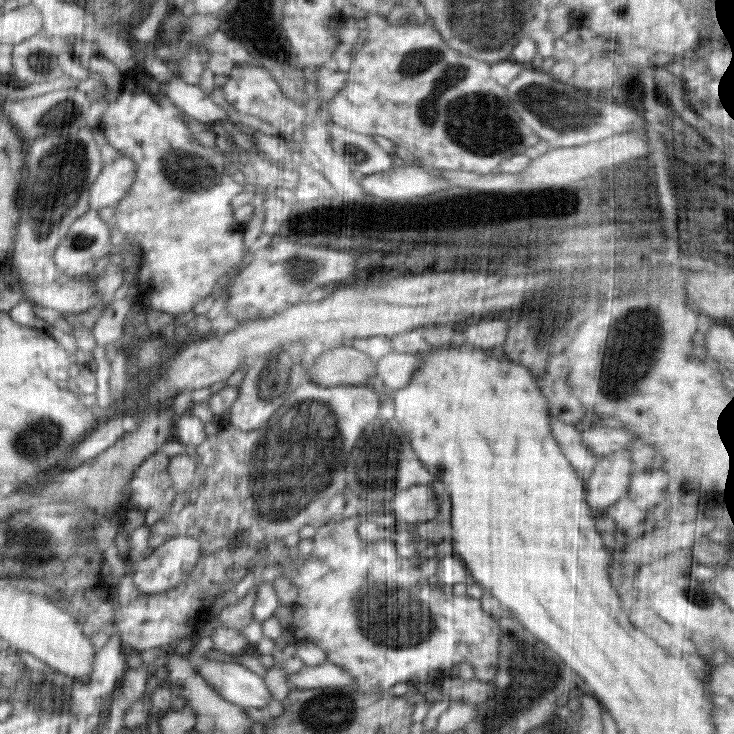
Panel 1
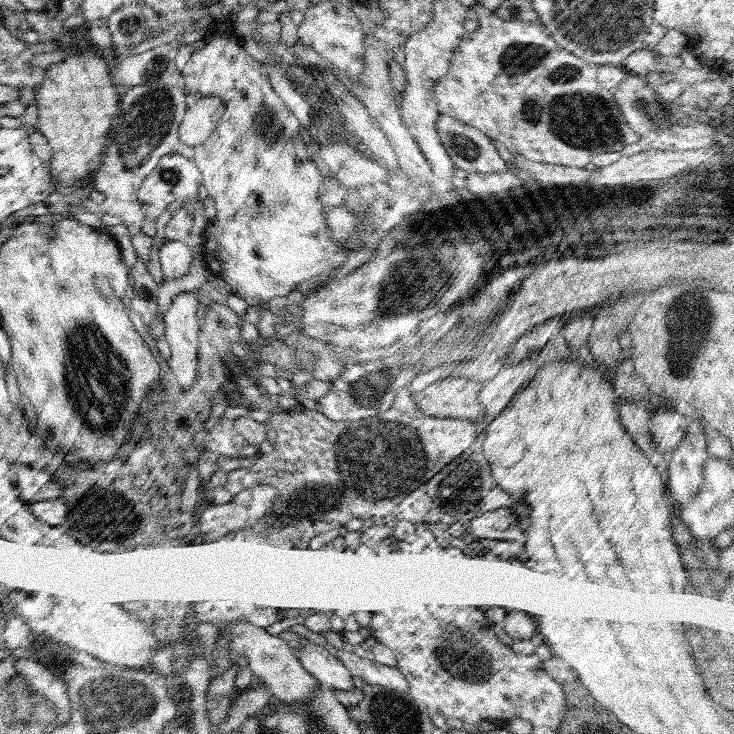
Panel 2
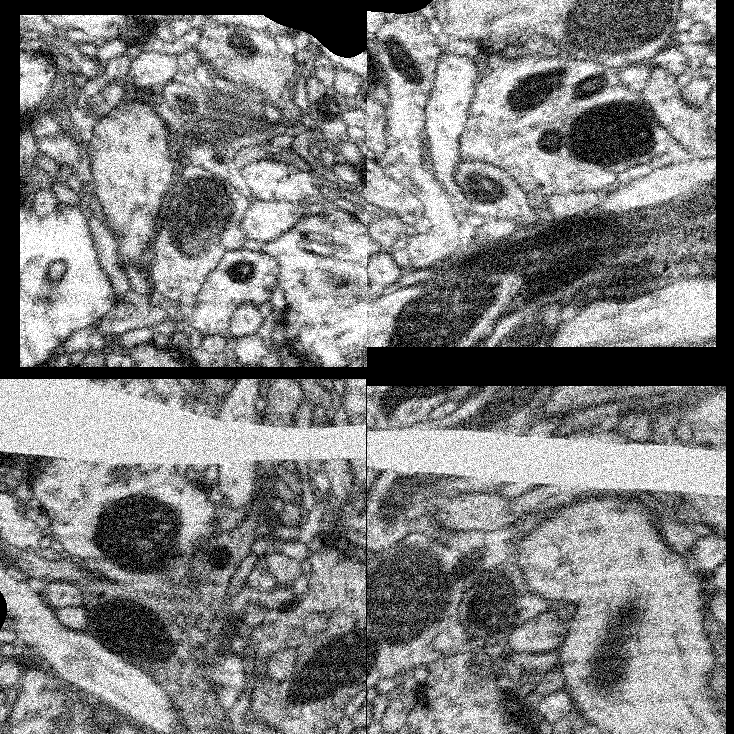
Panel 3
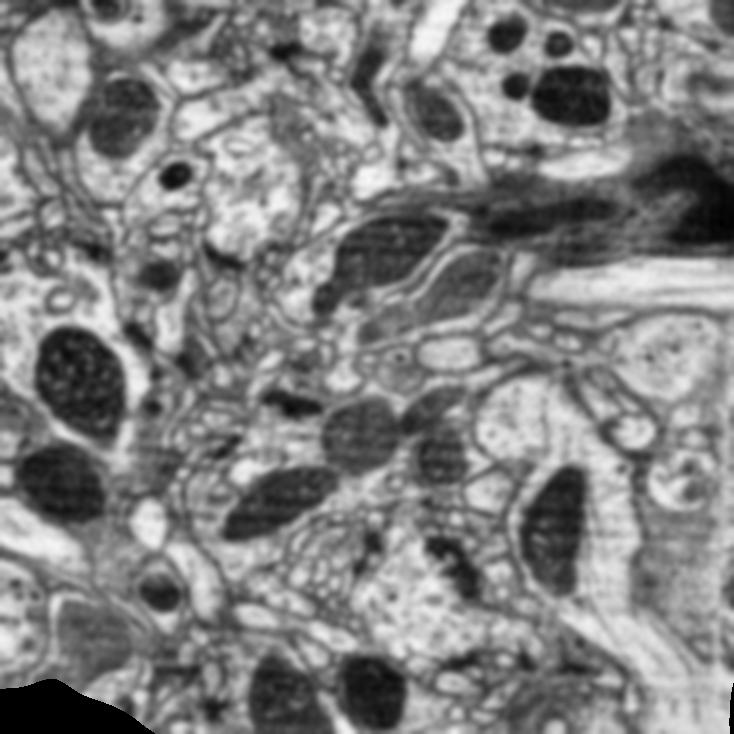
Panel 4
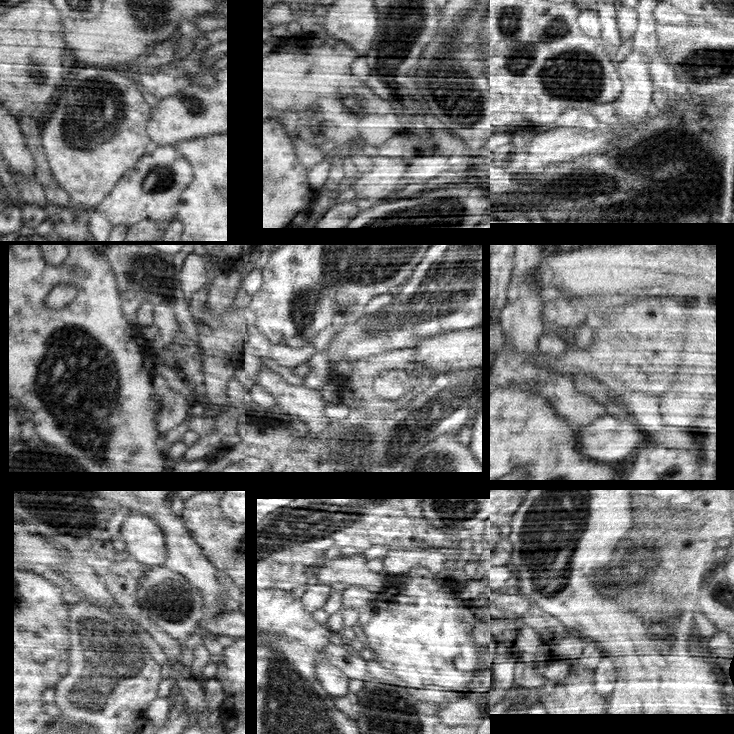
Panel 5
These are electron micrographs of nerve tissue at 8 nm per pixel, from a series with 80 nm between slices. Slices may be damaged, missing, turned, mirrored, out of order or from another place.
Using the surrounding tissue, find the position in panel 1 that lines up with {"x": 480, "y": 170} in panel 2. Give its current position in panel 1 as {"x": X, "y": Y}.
{"x": 371, "y": 174}

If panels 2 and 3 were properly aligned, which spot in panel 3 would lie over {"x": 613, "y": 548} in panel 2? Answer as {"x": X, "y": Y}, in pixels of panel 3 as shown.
{"x": 648, "y": 641}

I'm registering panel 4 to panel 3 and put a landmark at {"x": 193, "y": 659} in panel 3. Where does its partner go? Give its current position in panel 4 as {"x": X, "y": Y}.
{"x": 127, "y": 509}

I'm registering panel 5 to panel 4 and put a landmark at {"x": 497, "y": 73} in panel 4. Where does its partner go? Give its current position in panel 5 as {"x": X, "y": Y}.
{"x": 500, "y": 54}

